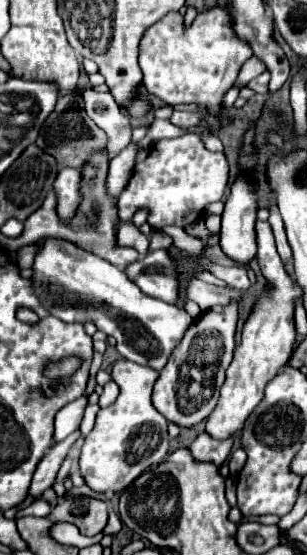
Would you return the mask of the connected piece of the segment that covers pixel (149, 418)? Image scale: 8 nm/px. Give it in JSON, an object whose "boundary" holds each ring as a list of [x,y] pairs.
{"boundary":[[[120,359],[112,367],[112,379],[118,383],[120,395],[114,405],[98,411],[96,425],[88,433],[80,455],[80,473],[96,493],[118,493],[126,489],[148,467],[166,459],[170,443],[168,421],[154,409],[150,399],[158,371]]]}

